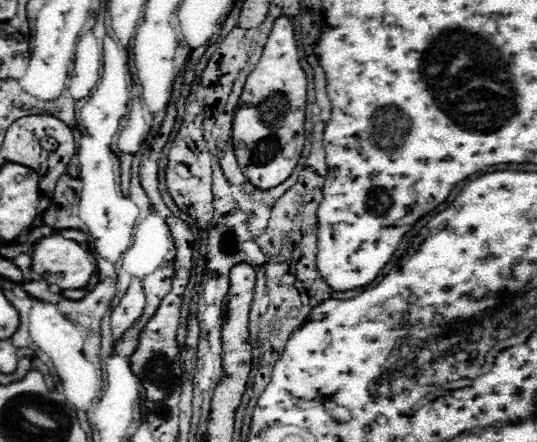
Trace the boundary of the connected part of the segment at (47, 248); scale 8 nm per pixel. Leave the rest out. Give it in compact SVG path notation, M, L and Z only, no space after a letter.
M60 233L44 237L36 243L32 269L58 289L86 287L96 269L94 255L76 241L64 239Z

